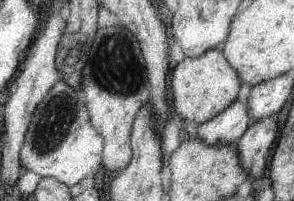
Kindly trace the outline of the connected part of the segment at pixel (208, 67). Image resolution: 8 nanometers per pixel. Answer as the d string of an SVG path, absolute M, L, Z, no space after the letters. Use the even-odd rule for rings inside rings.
M207 50L199 58L183 58L179 64L173 65L171 90L175 112L185 123L195 122L199 126L233 105L239 92L238 71L221 50Z

